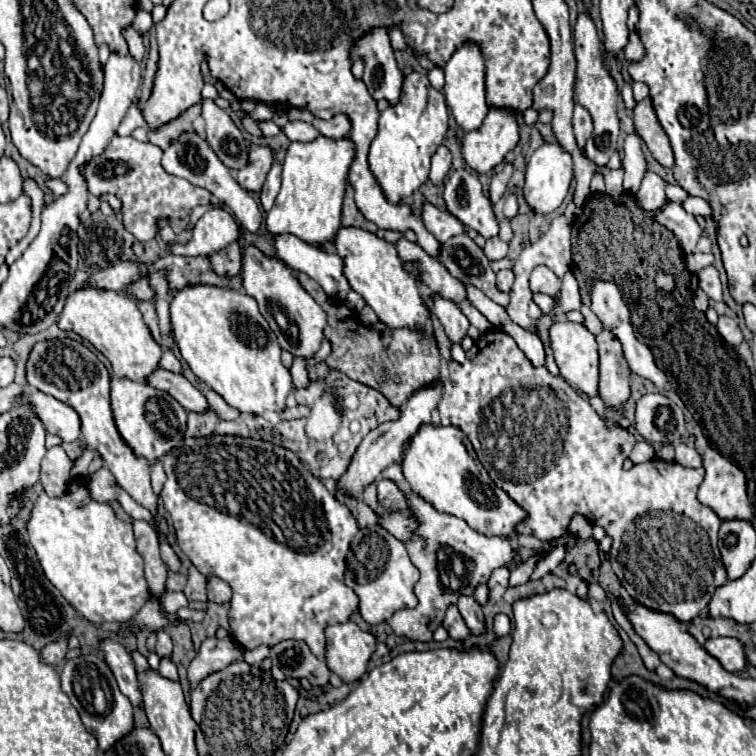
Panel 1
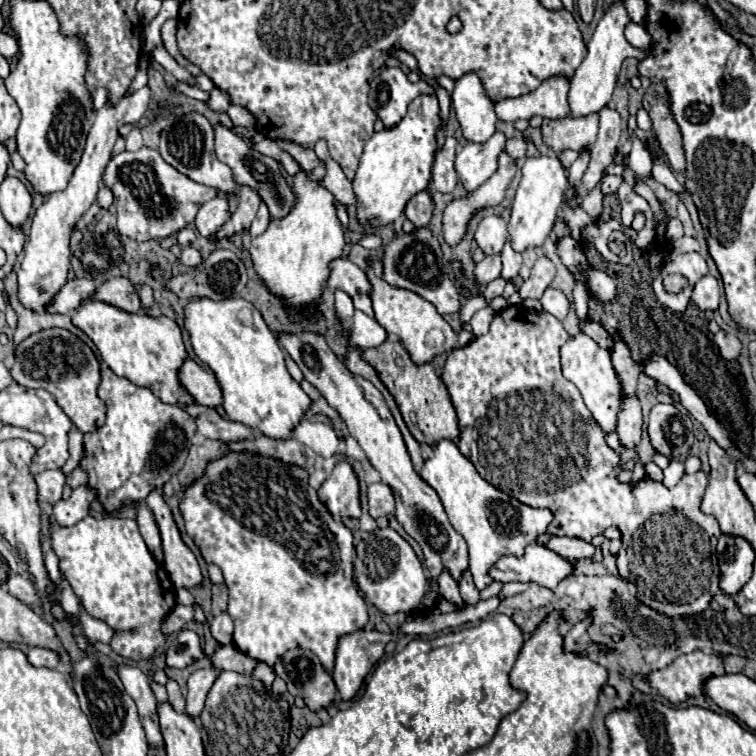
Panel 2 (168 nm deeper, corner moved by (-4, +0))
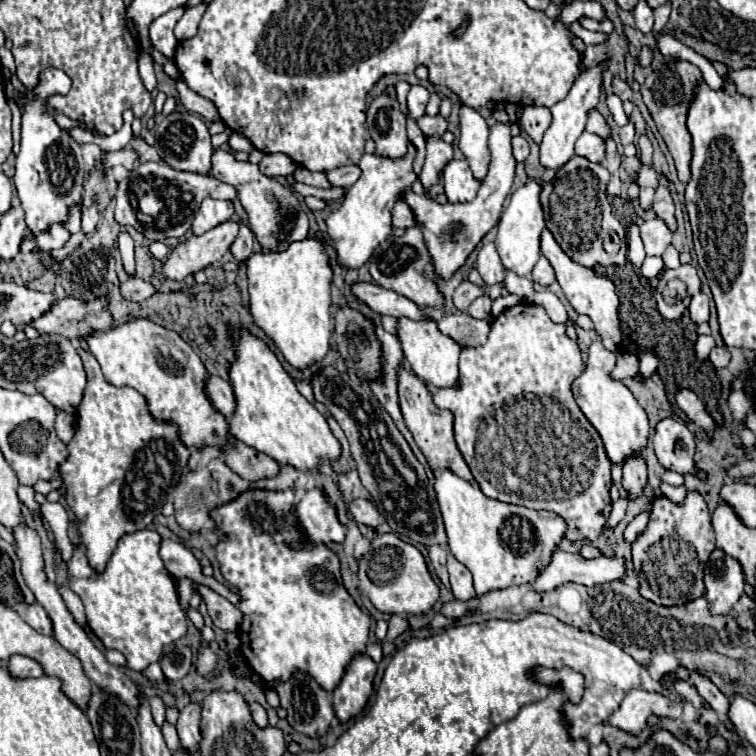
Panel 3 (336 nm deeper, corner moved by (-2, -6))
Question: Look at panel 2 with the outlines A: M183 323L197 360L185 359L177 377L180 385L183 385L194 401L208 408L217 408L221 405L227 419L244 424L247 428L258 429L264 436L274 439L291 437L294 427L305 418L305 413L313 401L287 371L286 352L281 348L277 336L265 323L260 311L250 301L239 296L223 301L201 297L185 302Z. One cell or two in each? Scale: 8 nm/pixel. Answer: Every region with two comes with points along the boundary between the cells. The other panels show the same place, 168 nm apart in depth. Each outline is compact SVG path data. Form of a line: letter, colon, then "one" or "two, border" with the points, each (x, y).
A: two, border (196, 361), (206, 367), (215, 377), (221, 391), (221, 404)

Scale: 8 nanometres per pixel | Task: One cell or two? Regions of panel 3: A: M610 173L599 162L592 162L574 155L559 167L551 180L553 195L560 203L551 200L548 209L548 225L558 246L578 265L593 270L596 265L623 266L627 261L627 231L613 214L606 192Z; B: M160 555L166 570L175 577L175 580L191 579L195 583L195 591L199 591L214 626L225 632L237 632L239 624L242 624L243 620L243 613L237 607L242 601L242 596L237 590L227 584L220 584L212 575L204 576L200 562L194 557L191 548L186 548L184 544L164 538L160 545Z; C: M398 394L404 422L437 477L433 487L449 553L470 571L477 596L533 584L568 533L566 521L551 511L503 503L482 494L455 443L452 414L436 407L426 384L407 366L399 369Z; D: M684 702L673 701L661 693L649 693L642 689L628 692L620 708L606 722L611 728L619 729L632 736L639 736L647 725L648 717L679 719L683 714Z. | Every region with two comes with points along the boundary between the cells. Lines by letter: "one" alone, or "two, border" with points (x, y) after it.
A: one
B: two, border (195, 584), (205, 585), (237, 605)
C: two, border (436, 475), (444, 469), (448, 469), (461, 478), (474, 482)
D: one

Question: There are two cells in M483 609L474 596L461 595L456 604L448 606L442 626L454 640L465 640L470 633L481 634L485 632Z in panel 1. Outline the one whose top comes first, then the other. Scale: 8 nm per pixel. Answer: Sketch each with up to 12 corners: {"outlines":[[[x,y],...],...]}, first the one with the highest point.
{"outlines":[[[461,595],[456,603],[472,634],[485,632],[484,607],[474,596]],[[456,604],[448,606],[442,626],[450,638],[465,640],[471,633]]]}

